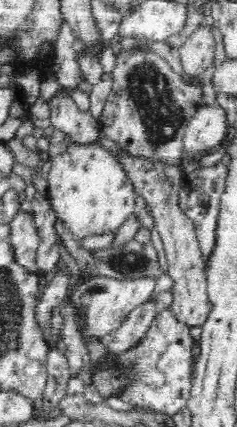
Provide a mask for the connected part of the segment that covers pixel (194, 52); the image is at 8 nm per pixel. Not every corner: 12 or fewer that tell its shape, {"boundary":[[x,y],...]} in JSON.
{"boundary":[[198,28],[179,47],[184,73],[198,77],[211,67],[214,37]]}

